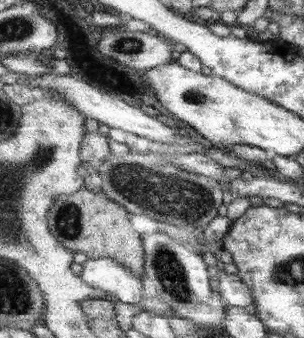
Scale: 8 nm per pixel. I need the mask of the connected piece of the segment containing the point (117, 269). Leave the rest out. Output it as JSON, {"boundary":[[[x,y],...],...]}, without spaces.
{"boundary":[[[111,257],[87,258],[80,275],[92,288],[114,294],[124,303],[142,304],[145,299],[142,278]]]}

